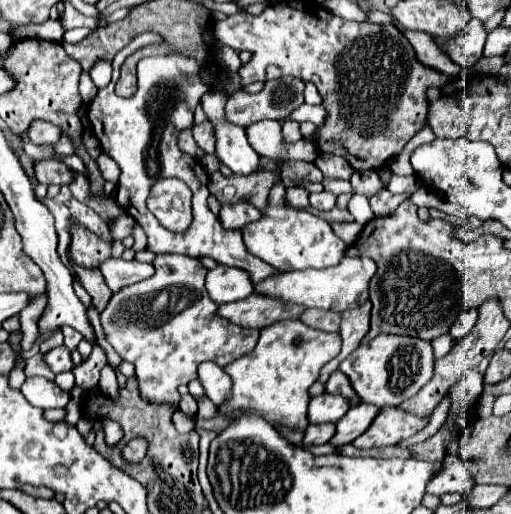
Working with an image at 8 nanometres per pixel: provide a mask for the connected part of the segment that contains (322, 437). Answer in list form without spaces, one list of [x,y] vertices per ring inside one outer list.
[[[311,424],[305,430],[305,438],[303,444],[311,446],[311,444],[325,444],[333,438],[335,434],[335,424]]]

